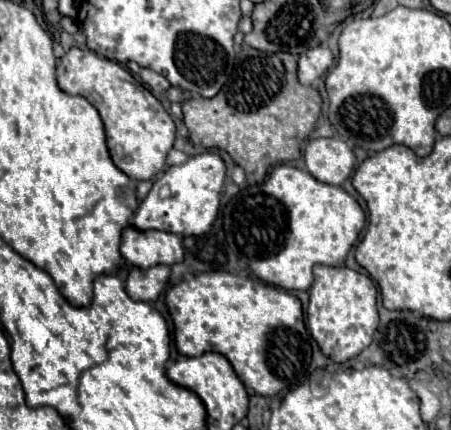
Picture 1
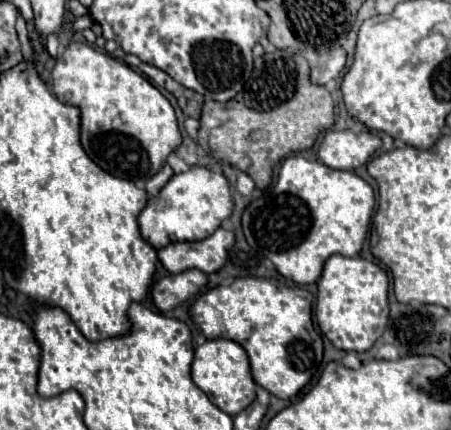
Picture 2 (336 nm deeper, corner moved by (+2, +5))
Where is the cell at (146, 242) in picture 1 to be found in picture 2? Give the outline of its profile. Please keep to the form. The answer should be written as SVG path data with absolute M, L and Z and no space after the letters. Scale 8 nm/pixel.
M216 229L204 241L174 241L158 249L158 259L170 273L186 269L200 269L204 273L218 271L224 261L228 247L234 243L234 233Z

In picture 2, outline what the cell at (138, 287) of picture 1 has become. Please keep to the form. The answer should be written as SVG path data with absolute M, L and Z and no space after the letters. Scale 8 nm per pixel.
M188 269L176 275L166 275L152 285L152 301L160 311L172 311L182 301L194 297L206 285L206 275L198 269Z

